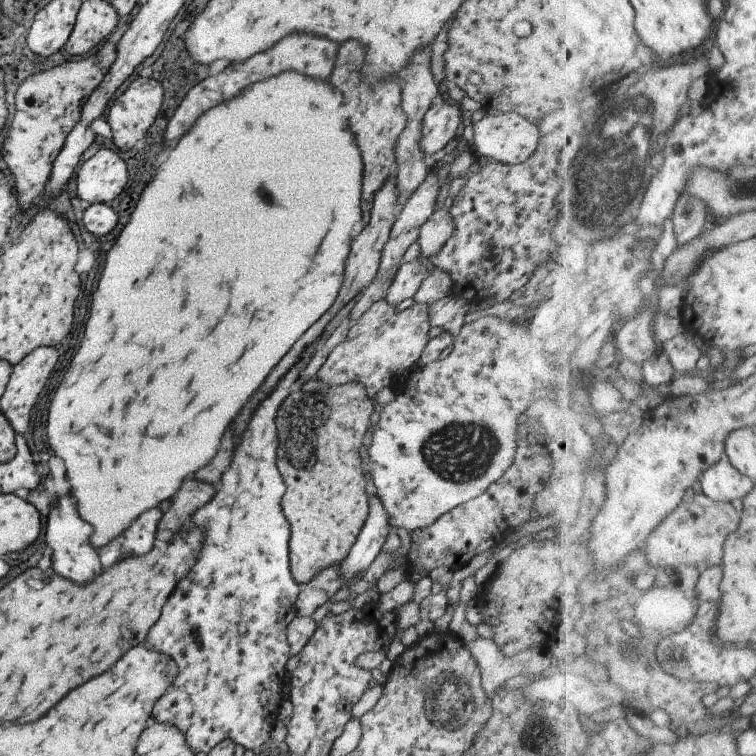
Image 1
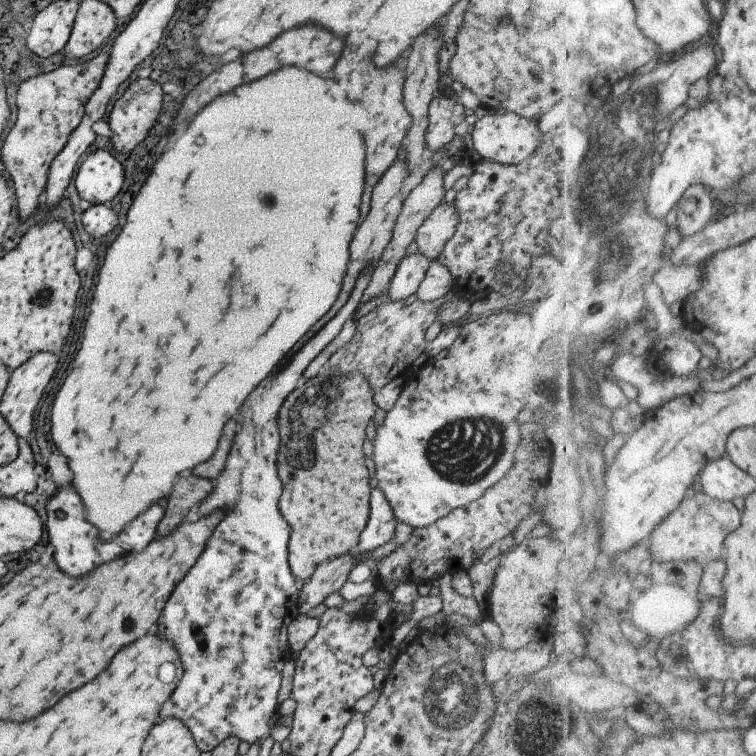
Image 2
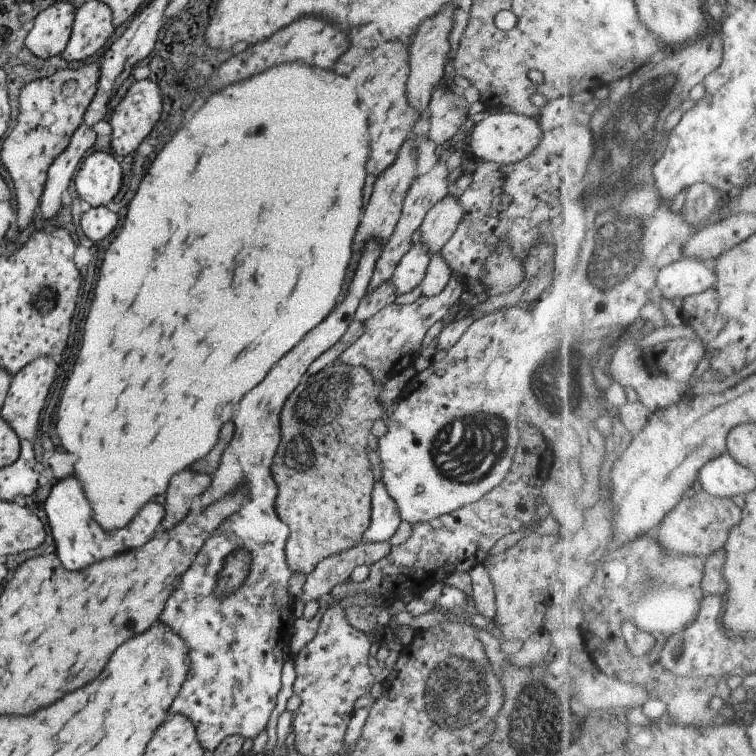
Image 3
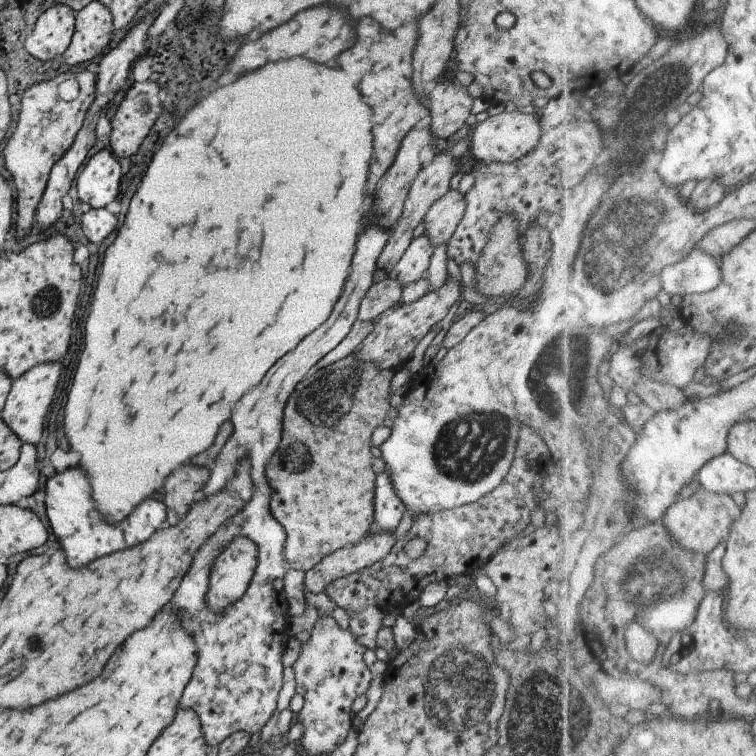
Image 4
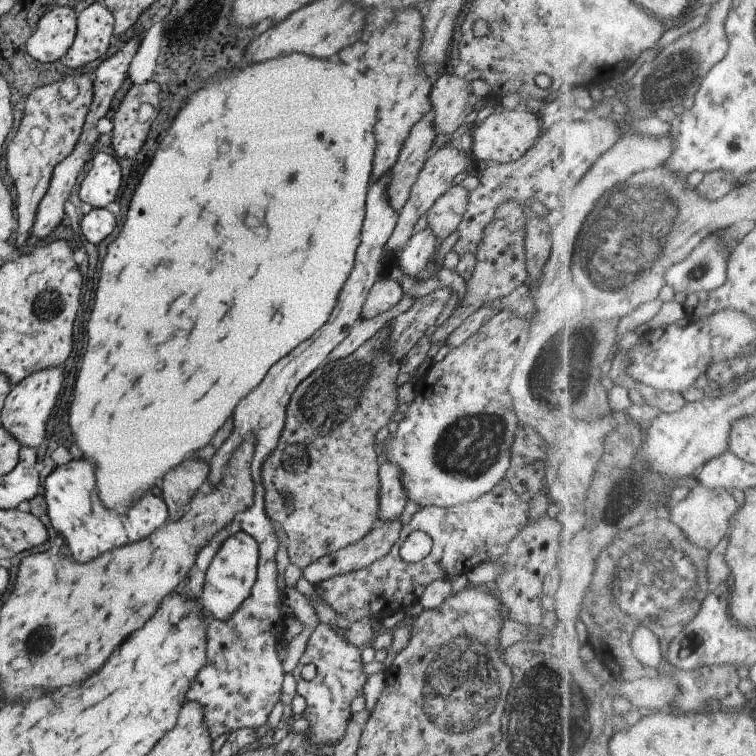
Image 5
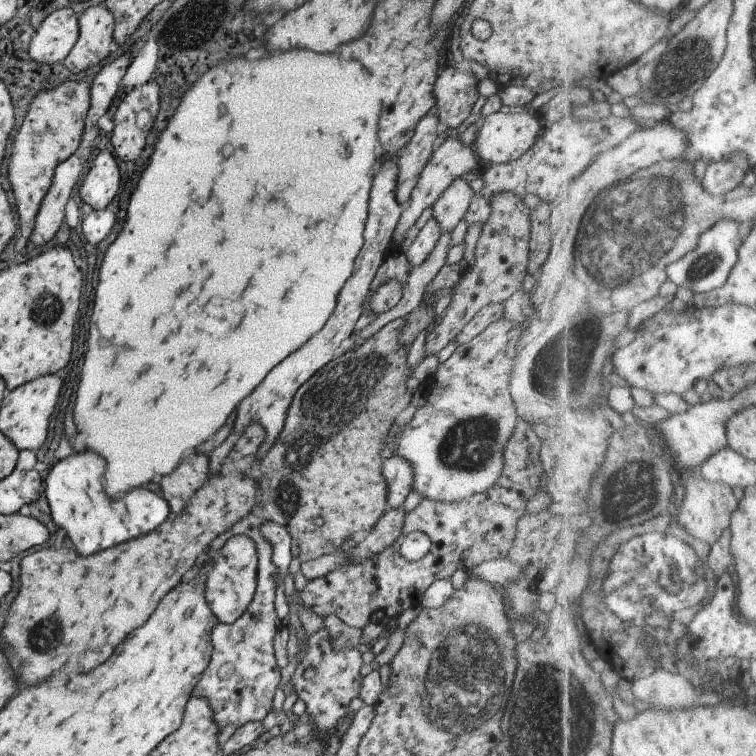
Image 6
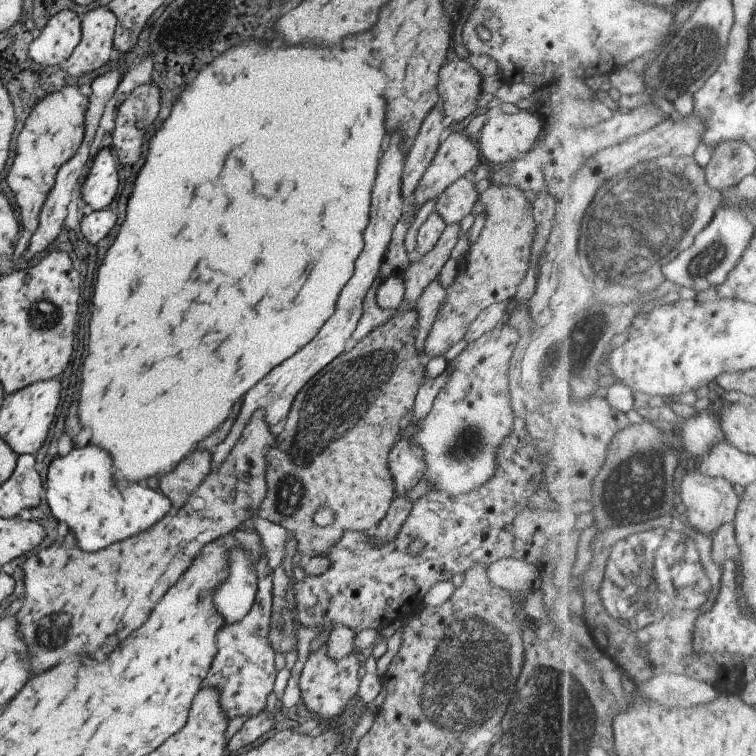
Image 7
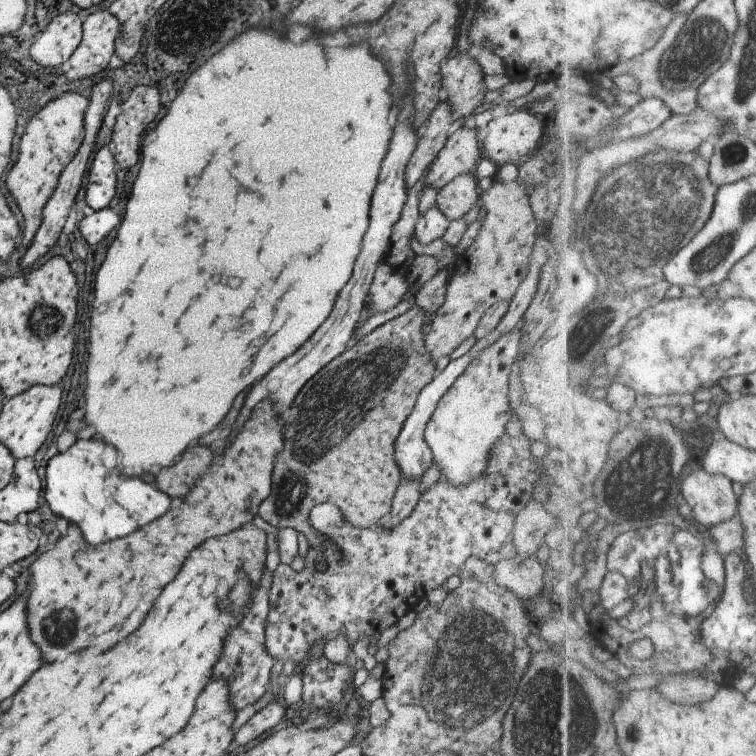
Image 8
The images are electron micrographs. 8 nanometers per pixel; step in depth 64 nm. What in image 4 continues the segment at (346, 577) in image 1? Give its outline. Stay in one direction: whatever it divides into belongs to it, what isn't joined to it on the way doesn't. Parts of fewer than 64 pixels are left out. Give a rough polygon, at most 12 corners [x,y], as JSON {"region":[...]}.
{"region":[[390,472],[377,474],[374,526],[395,532],[406,504],[394,492]]}

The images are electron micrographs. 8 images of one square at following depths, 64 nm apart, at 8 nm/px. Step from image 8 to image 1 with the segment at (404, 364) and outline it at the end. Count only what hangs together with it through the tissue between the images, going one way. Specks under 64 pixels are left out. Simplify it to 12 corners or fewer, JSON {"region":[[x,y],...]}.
{"region":[[315,377],[278,409],[292,578],[366,522],[362,382]]}

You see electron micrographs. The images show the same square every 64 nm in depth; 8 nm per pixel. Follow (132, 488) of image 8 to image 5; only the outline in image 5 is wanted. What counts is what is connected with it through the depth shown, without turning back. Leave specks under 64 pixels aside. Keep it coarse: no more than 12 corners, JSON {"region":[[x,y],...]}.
{"region":[[94,466],[42,483],[53,530],[80,564],[144,540],[168,520],[144,494],[128,514],[96,498]]}

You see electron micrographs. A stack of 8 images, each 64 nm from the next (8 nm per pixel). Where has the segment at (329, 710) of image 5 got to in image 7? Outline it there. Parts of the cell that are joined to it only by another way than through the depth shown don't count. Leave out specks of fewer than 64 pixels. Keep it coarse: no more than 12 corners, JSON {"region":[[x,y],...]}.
{"region":[[308,655],[298,684],[320,720],[357,698],[360,658]]}

